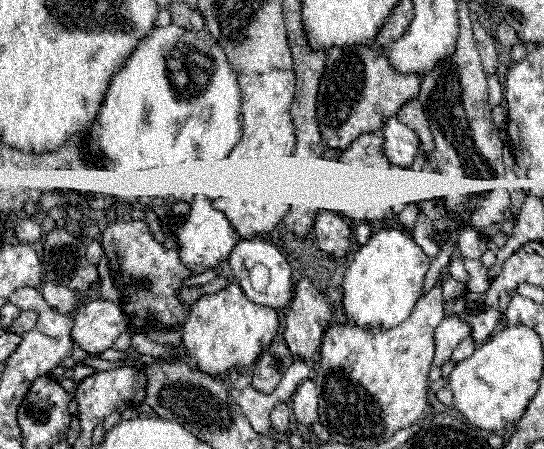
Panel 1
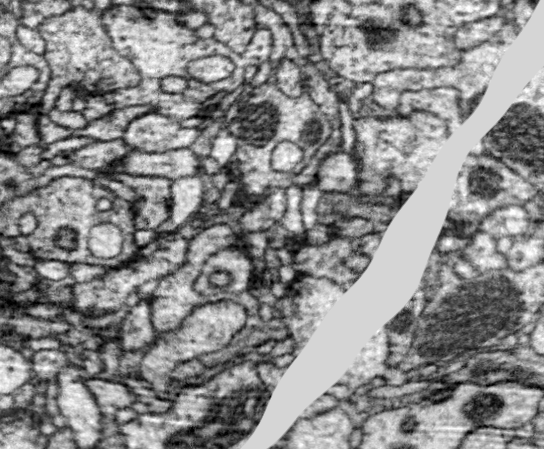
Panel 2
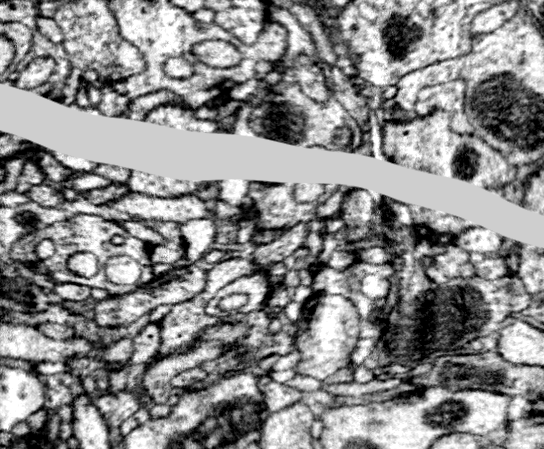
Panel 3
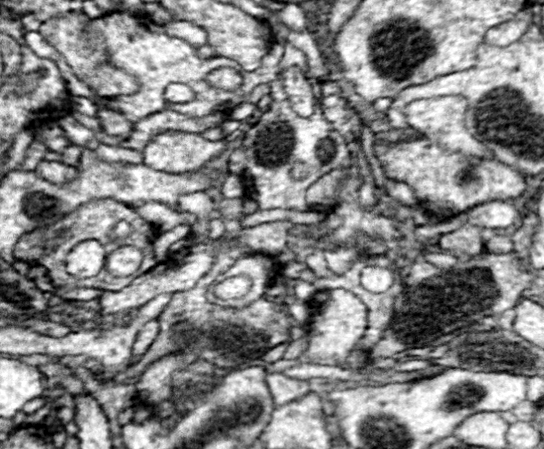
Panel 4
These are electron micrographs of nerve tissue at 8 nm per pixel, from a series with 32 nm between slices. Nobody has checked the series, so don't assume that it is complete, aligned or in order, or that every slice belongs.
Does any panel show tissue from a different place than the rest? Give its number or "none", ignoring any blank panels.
1

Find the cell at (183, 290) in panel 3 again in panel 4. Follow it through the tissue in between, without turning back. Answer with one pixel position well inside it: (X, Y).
(180, 273)

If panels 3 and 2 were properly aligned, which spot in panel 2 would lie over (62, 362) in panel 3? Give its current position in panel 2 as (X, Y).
(46, 338)

